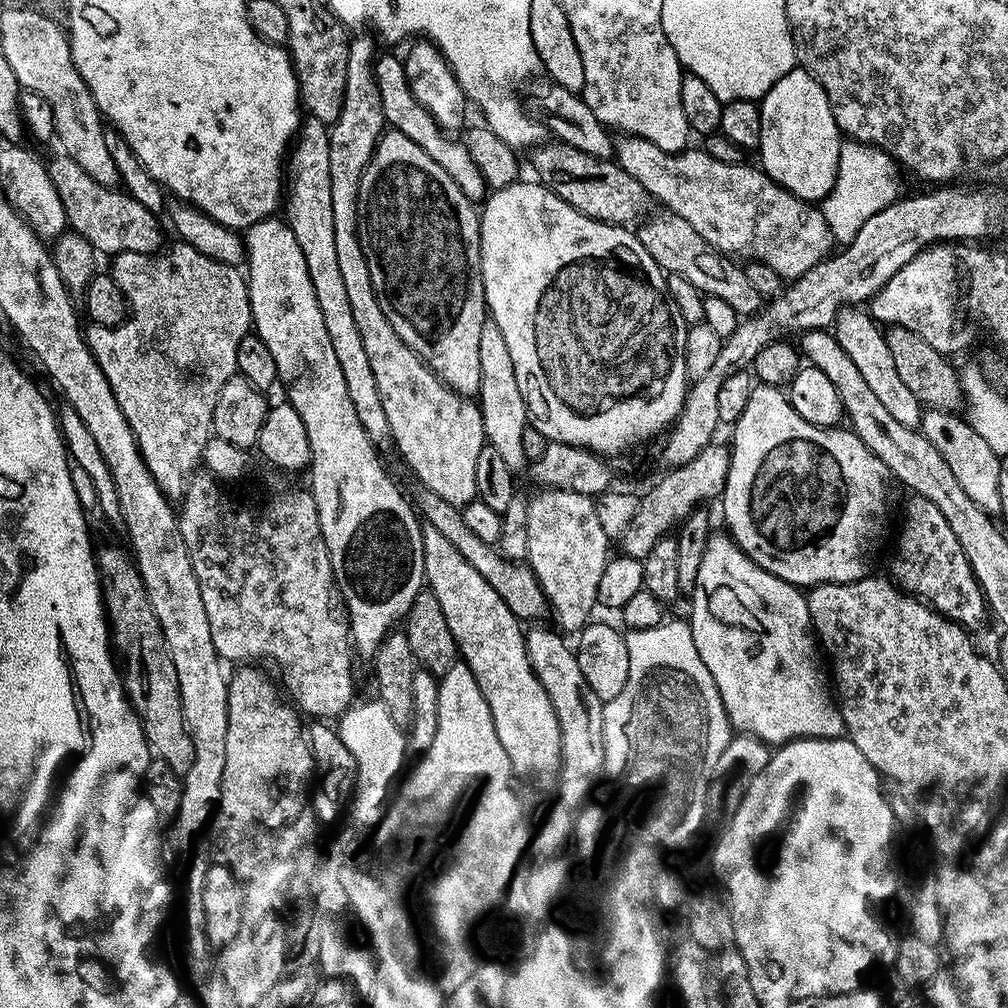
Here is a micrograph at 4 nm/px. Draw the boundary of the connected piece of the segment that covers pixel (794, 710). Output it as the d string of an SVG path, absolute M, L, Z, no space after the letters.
M713 534L706 542L706 554L702 554L702 566L698 566L698 582L696 583L696 589L690 594L690 600L692 600L692 616L690 615L690 623L692 625L694 646L698 646L698 654L702 654L702 662L706 662L706 670L710 670L710 678L714 678L714 686L718 686L718 694L722 694L722 706L728 715L729 725L731 725L731 727L735 729L737 733L745 736L756 736L759 738L759 740L761 740L762 743L769 746L779 746L781 744L788 744L792 740L802 740L805 738L810 740L834 740L845 735L844 719L842 718L842 714L840 713L840 709L838 707L838 701L834 695L833 685L830 683L829 673L826 671L825 665L824 668L822 665L820 665L820 656L822 660L822 652L818 647L817 637L814 635L812 619L810 618L810 610L808 609L808 602L805 593L801 591L797 585L787 584L782 578L778 578L774 574L770 574L770 570L766 570L762 566L758 566L758 562L754 562L752 559L750 559L750 557L739 548L739 546L736 544L736 541L733 540L731 536L727 534L721 534L721 536L720 534Z

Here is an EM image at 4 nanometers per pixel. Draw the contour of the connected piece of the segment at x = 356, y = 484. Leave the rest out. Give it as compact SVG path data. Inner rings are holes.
M269 218L260 220L257 224L251 224L246 229L246 235L243 237L244 247L246 249L246 279L248 282L248 297L252 307L252 328L255 335L270 346L270 354L274 354L274 362L278 366L280 375L279 383L288 384L287 403L298 410L298 415L302 417L302 422L306 426L306 434L310 434L310 454L312 462L310 473L312 472L312 485L310 491L314 502L318 506L318 522L322 526L324 541L330 554L332 563L332 575L336 585L340 588L340 593L344 599L344 604L348 608L348 623L352 633L352 642L357 653L360 652L365 658L375 656L380 643L388 637L389 632L393 631L408 615L410 606L414 598L425 587L424 579L424 528L422 527L421 517L415 507L406 497L400 493L400 488L394 481L388 477L386 469L380 465L381 453L375 444L370 442L366 430L362 430L362 422L358 422L358 413L354 410L354 402L350 402L350 394L346 390L346 378L342 375L342 366L338 366L338 357L334 354L334 346L330 346L330 334L326 334L326 322L322 322L322 310L318 310L318 298L314 298L314 286L310 282L310 274L306 270L306 258L302 254L302 246L298 246L298 238L294 238L294 230L283 219Z

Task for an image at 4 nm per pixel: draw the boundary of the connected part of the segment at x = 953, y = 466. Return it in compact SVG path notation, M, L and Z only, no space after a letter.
M927 409L921 413L919 429L938 454L942 454L947 466L953 471L954 478L957 478L966 494L974 499L975 504L991 516L999 515L1001 495L997 490L998 477L1001 474L1001 457L994 454L994 450L968 424L967 419L956 412Z

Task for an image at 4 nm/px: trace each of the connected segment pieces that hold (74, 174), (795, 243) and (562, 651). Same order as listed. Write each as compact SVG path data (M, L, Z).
M57 154L53 160L47 161L47 166L50 182L54 182L58 198L62 198L68 228L90 241L97 253L108 252L107 255L113 257L120 252L146 254L161 251L165 240L156 221L159 220L157 213L146 210L142 202L134 202L134 198L119 187L107 188L94 182L94 178L74 162L74 158Z
M624 134L619 139L614 144L614 159L620 168L637 180L653 201L661 200L667 211L686 218L724 255L744 262L757 260L782 278L795 278L827 260L833 251L832 231L823 211L775 184L759 167L751 168L748 162L718 162L703 150L658 150L654 142L637 136Z
M544 626L529 627L524 641L530 658L530 666L538 680L542 682L546 694L550 694L554 714L558 714L558 726L562 730L562 754L560 756L562 759L562 776L565 776L576 788L588 788L591 784L596 784L599 780L605 779L606 742L602 738L602 718L604 717L605 703L598 698L598 695L587 684L586 678L582 676L573 645L567 644L563 640L565 637L555 627L552 627L553 629L540 627Z

